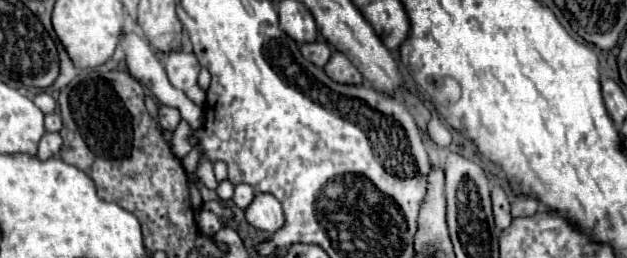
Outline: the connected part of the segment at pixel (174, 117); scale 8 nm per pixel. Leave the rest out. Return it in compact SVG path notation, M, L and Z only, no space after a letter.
M165 105L159 107L159 123L161 123L163 129L171 129L171 131L173 131L173 129L179 125L179 121L181 121L179 109L165 107Z

